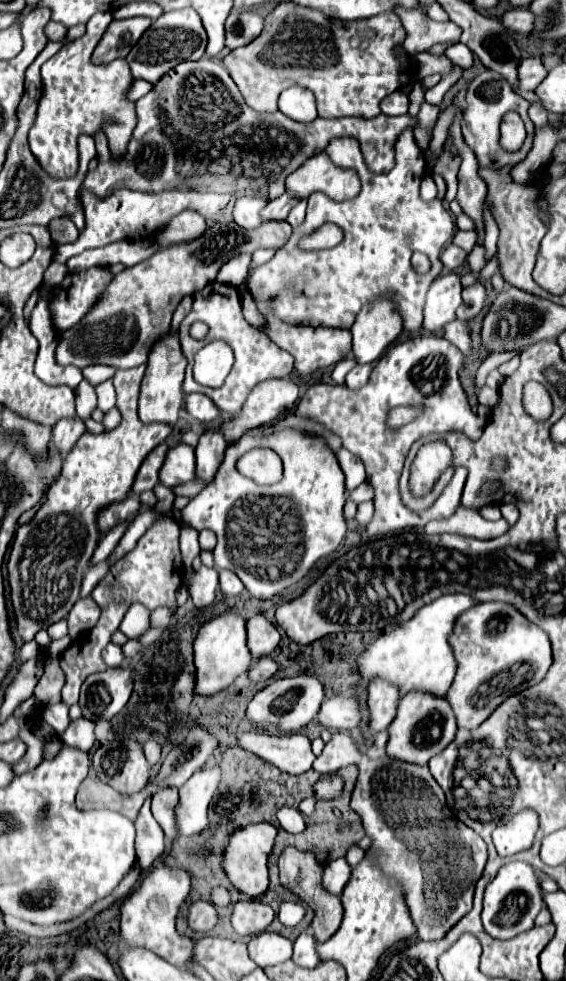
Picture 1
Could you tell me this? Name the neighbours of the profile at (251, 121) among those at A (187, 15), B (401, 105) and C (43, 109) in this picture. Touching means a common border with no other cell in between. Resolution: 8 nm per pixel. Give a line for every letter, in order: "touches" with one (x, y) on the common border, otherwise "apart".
A: touches (178, 64)
B: touches (393, 115)
C: touches (133, 125)

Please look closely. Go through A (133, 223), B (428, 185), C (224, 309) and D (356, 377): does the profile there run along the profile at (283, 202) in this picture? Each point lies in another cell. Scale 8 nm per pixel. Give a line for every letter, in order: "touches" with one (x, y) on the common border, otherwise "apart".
A: apart
B: apart
C: apart
D: apart

